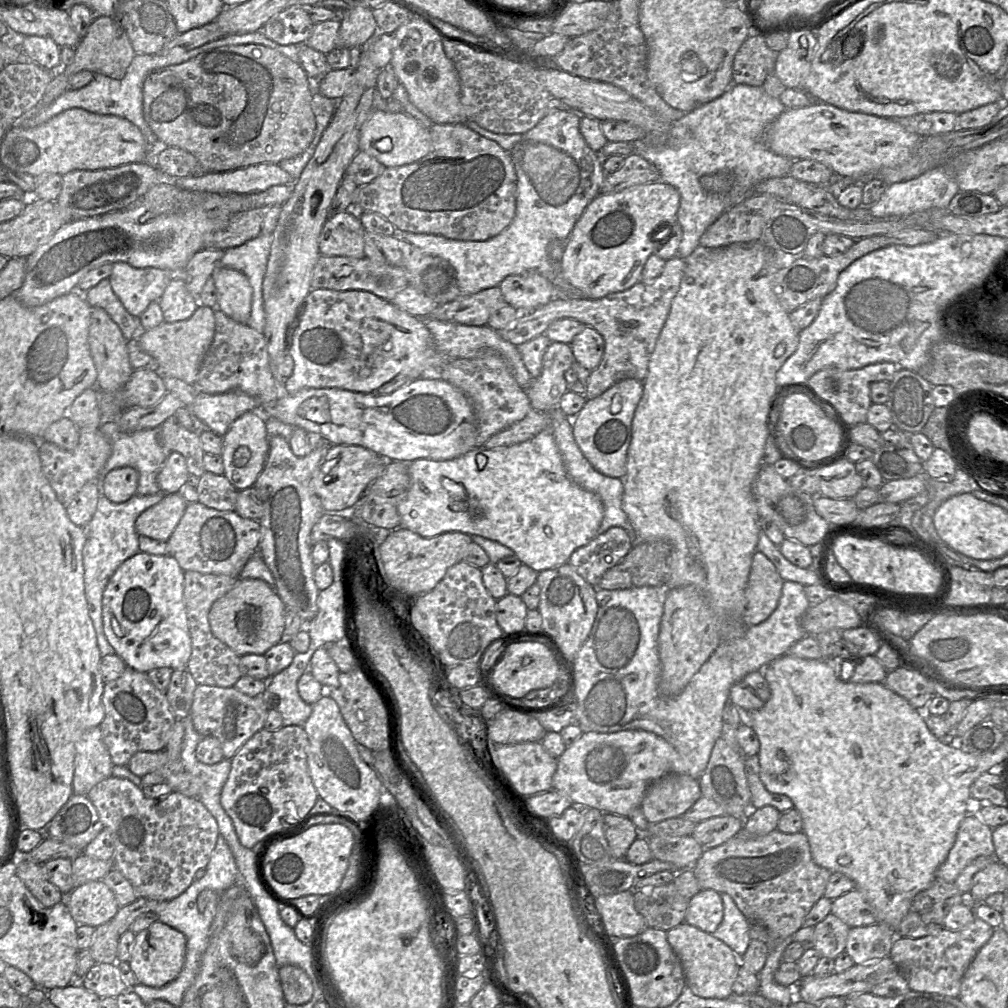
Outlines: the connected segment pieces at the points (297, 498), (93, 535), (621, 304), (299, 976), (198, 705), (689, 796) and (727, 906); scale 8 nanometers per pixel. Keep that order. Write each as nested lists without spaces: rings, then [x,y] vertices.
[[[282,436],[270,437],[269,453],[265,466],[258,476],[255,487],[262,493],[265,512],[260,520],[261,538],[258,552],[274,577],[274,589],[288,609],[295,611],[306,623],[317,614],[317,598],[320,590],[314,580],[315,565],[312,559],[311,531],[325,513],[320,498],[311,488],[311,478],[329,446],[318,446],[304,456],[293,454],[289,441]]]
[[[159,492],[154,495],[135,494],[123,503],[113,503],[102,493],[91,521],[84,526],[86,543],[83,548],[84,585],[85,596],[88,604],[88,612],[92,619],[98,647],[102,656],[115,654],[104,633],[103,627],[103,594],[104,590],[117,568],[127,559],[137,554],[139,549],[139,535],[135,529],[138,516],[146,509],[162,500],[165,493]]]
[[[674,257],[666,261],[662,273],[649,283],[638,281],[631,288],[606,295],[599,299],[565,299],[555,297],[549,303],[529,311],[521,311],[517,320],[497,330],[499,335],[519,346],[545,333],[549,325],[561,318],[574,318],[585,326],[595,328],[605,340],[605,350],[599,365],[590,372],[586,382],[586,400],[601,395],[617,381],[635,378],[644,382],[648,363],[657,339],[669,314],[686,267],[685,259]]]
[[[295,965],[279,968],[279,978],[284,1000],[290,1005],[304,1005],[313,996],[313,985],[303,969]]]
[[[198,684],[190,709],[195,730],[202,736],[216,737],[222,746],[224,759],[232,759],[243,744],[264,728],[269,710],[265,695],[248,696],[233,687],[217,687]]]
[[[670,773],[647,788],[640,808],[649,824],[682,816],[701,796],[699,779]]]
[[[720,893],[720,896],[723,902],[723,920],[712,935],[724,942],[738,958],[741,958],[751,940],[750,922],[728,894]]]

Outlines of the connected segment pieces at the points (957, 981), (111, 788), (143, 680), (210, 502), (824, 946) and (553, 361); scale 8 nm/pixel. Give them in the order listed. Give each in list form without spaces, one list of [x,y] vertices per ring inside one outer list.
[[[975,918],[961,930],[943,928],[921,938],[897,937],[890,958],[898,966],[912,991],[937,993],[959,997],[961,982],[966,970],[979,950],[990,940],[994,928],[980,918]]]
[[[114,776],[99,782],[87,796],[97,809],[104,827],[111,830],[115,837],[113,869],[120,871],[131,883],[138,898],[170,901],[192,884],[198,870],[208,865],[220,833],[215,818],[198,799],[179,792],[157,799],[148,798],[142,787]]]
[[[127,667],[119,678],[104,685],[102,702],[105,718],[99,727],[114,765],[127,766],[137,752],[165,749],[176,718],[166,693],[155,687],[147,673]]]
[[[205,472],[196,486],[198,502],[220,511],[235,511],[238,490],[224,474]]]
[[[829,913],[825,919],[814,926],[814,949],[821,957],[833,960],[845,951],[850,927]]]
[[[551,342],[542,360],[539,376],[534,377],[526,389],[533,409],[549,412],[557,407],[562,395],[568,390],[565,372],[575,361],[570,344]]]

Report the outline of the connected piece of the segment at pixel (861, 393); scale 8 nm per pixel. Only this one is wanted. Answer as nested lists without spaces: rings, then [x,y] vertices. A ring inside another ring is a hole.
[[[879,362],[851,370],[827,367],[813,374],[807,382],[820,396],[831,401],[838,408],[846,422],[854,426],[867,422],[868,410],[872,404],[871,384],[878,381],[891,382],[898,370],[898,367],[891,362]]]

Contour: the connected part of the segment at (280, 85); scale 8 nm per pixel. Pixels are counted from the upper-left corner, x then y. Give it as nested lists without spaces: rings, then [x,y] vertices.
[[[240,44],[222,46],[202,52],[181,64],[168,66],[150,74],[143,87],[143,116],[163,147],[175,147],[191,153],[206,169],[207,173],[221,173],[260,163],[278,164],[280,161],[296,157],[303,153],[313,140],[316,120],[311,110],[313,98],[310,79],[302,66],[277,50],[261,44]]]

